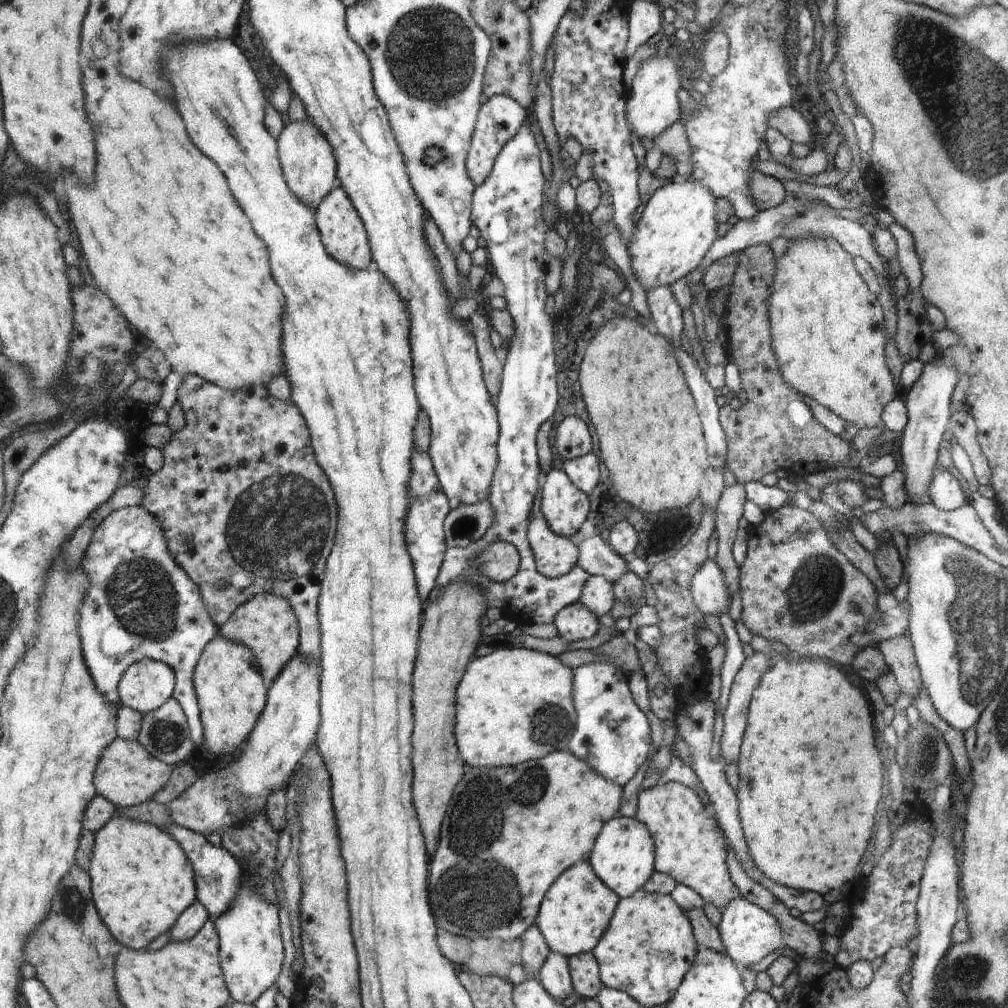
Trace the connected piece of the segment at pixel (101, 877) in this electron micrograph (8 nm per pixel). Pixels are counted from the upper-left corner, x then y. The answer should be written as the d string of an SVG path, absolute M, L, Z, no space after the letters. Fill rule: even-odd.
M118 814L96 834L90 874L96 904L103 921L130 948L148 948L165 932L171 932L179 918L199 900L197 874L184 847L168 831L152 823L133 821Z

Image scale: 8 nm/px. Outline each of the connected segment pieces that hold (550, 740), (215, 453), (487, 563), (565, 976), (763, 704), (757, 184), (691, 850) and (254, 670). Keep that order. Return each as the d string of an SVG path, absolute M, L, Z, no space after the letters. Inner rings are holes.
M494 648L468 665L458 688L455 737L466 767L516 766L530 758L544 758L552 751L564 751L574 736L578 714L574 701L574 674L557 655L525 648Z
M197 374L185 375L178 390L178 400L187 414L187 425L179 433L173 433L168 445L162 450L165 454L166 466L159 473L153 473L145 487L146 496L142 506L146 507L161 522L167 534L169 545L176 560L187 570L187 573L201 586L204 598L211 610L212 618L223 627L231 620L239 605L256 594L270 593L285 599L294 608L299 623L299 652L310 653L321 664L322 638L319 623L319 597L322 594L324 572L327 570L326 558L334 544L336 534L336 499L327 473L322 469L315 457L311 445L310 427L301 410L292 402L284 402L270 394L264 385L248 385L240 390L226 390L223 386L210 382ZM224 581L229 588L217 589L217 584Z
M498 541L488 545L477 558L481 573L495 583L506 582L519 567L519 554L513 544Z
M551 952L539 970L539 983L554 997L564 1000L574 992L571 978L570 958L563 954Z
M812 658L811 660L802 660L802 662L796 660L788 662L788 660L782 659L778 660L775 666L771 666L771 670L762 678L760 686L756 688L754 696L751 698L750 712L752 712L752 718L749 714L747 730L743 734L742 752L736 760L739 768L739 783L736 790L741 827L754 864L770 880L796 890L814 891L824 895L832 888L842 887L844 882L854 878L856 866L868 848L868 842L872 836L872 826L874 826L876 806L882 796L882 780L884 780L882 762L880 762L880 756L874 746L872 716L870 716L866 696L848 682L848 678L836 668L836 665L832 668L828 664L828 660Z
M758 169L751 174L751 181L747 182L747 186L751 187L751 197L755 200L760 214L782 204L787 197L780 180L764 175Z
M669 781L652 788L642 790L638 794L636 819L643 822L655 835L656 845L656 870L671 876L677 883L685 884L695 890L706 903L723 910L736 897L740 897L739 888L733 880L730 880L728 867L726 866L726 840L719 823L715 821L714 814L708 814L708 810L698 800L696 792L682 783Z
M220 632L217 639L207 646L207 650L199 662L197 673L195 674L195 683L200 704L203 708L203 721L207 730L205 745L208 746L209 750L220 754L220 756L234 754L240 748L240 744L246 742L246 738L251 736L262 710L265 709L264 704L267 704L266 687L263 683L257 658L246 645L237 643Z

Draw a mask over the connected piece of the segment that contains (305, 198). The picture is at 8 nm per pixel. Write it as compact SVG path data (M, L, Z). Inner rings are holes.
M309 118L302 122L291 122L279 134L279 158L283 163L283 175L287 185L313 211L318 209L334 188L332 182L338 174L338 163L332 156L331 143L327 137Z

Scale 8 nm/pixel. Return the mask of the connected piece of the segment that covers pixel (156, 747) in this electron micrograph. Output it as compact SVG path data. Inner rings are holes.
M175 696L166 705L145 715L145 723L139 740L144 743L145 747L148 747L153 755L156 755L156 758L173 767L182 765L183 762L186 762L186 758L193 754L195 740L187 711Z

